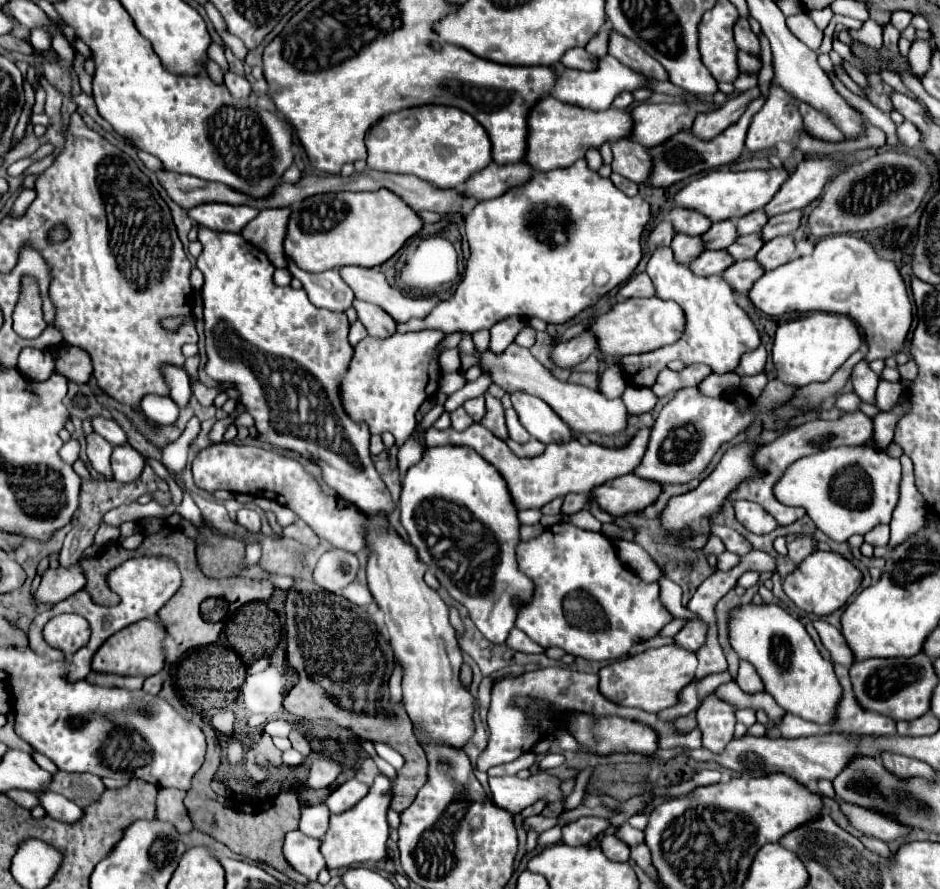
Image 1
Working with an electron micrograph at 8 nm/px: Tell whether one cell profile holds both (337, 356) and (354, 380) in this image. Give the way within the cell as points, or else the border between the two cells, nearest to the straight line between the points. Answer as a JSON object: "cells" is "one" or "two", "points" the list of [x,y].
{"cells":"two","points":[[354,346],[351,364],[348,366],[347,374],[344,374],[343,380],[340,382],[340,400],[343,400],[343,406]]}

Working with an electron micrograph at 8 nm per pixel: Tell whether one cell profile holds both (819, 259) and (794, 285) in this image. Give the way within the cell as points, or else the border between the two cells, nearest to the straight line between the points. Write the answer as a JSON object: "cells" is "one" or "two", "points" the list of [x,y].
{"cells":"one","points":[[809,274]]}

